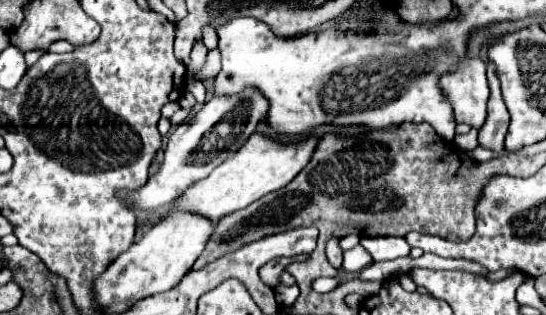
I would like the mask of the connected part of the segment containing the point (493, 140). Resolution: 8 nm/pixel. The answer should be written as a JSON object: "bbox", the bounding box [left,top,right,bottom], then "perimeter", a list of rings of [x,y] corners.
{"bbox":[478,61,510,151],"perimeter":[[[488,61],[488,85],[490,85],[490,99],[488,99],[488,117],[478,133],[478,141],[482,147],[492,151],[504,149],[504,135],[510,123],[508,109],[504,105],[502,93],[500,93],[500,81],[496,77],[496,67],[492,61]]]}

